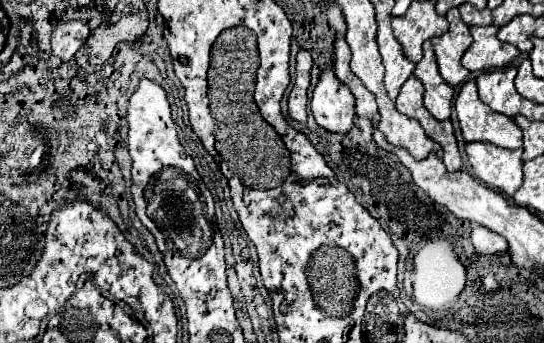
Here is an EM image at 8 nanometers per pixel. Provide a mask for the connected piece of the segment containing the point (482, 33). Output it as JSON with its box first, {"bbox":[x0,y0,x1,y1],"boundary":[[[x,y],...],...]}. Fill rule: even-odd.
{"bbox":[463,27,519,71],"boundary":[[[471,27],[473,45],[463,55],[463,67],[469,71],[489,71],[501,69],[509,65],[517,55],[519,49],[515,45],[503,43],[497,39],[497,27]]]}

